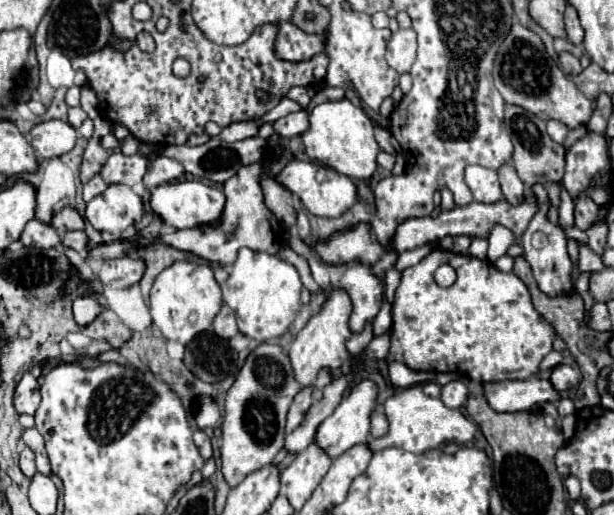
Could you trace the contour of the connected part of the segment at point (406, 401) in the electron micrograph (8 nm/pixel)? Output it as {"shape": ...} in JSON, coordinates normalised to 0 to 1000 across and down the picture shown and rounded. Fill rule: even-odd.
{"shape":[[[682,748],[663,755],[643,755],[643,763],[627,779],[627,806],[634,817],[634,841],[621,852],[604,852],[598,860],[609,880],[630,868],[650,868],[666,880],[689,880],[699,872],[715,872],[731,856],[761,860],[770,852],[777,837],[770,814],[757,810],[744,794],[725,790],[718,775],[692,767]]]}

